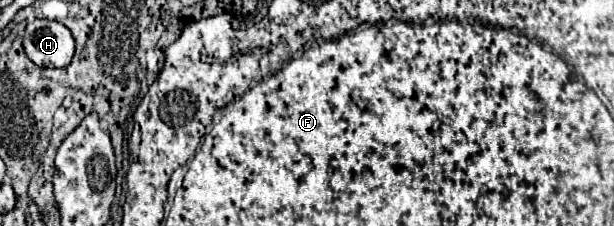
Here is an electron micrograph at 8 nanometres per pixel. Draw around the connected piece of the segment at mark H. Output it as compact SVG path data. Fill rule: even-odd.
M34 20L24 30L24 50L42 68L64 68L74 56L72 32L56 20Z

